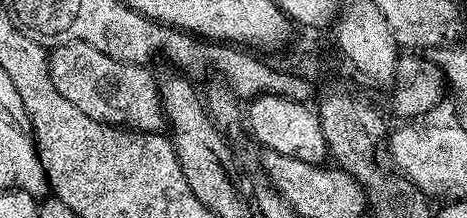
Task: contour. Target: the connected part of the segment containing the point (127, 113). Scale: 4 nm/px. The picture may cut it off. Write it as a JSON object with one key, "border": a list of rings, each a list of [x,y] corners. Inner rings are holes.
{"border":[[[70,43],[70,51],[53,48],[54,63],[62,67],[58,71],[56,89],[64,96],[74,95],[78,87],[78,103],[86,107],[86,115],[107,125],[125,125],[143,133],[158,133],[167,126],[166,114],[162,111],[162,98],[158,92],[158,80],[155,72],[142,65],[121,63],[112,57],[102,59],[104,53],[92,49],[87,43]],[[106,91],[106,99],[102,99]]]}

